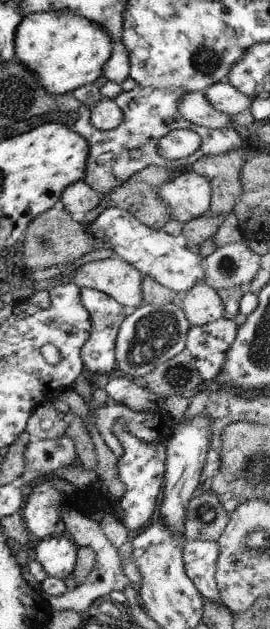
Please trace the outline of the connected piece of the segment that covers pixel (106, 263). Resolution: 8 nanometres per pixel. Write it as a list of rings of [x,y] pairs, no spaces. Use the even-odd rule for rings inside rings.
[[[118,256],[83,264],[72,278],[80,289],[108,293],[124,306],[138,307],[144,300],[143,274]]]

